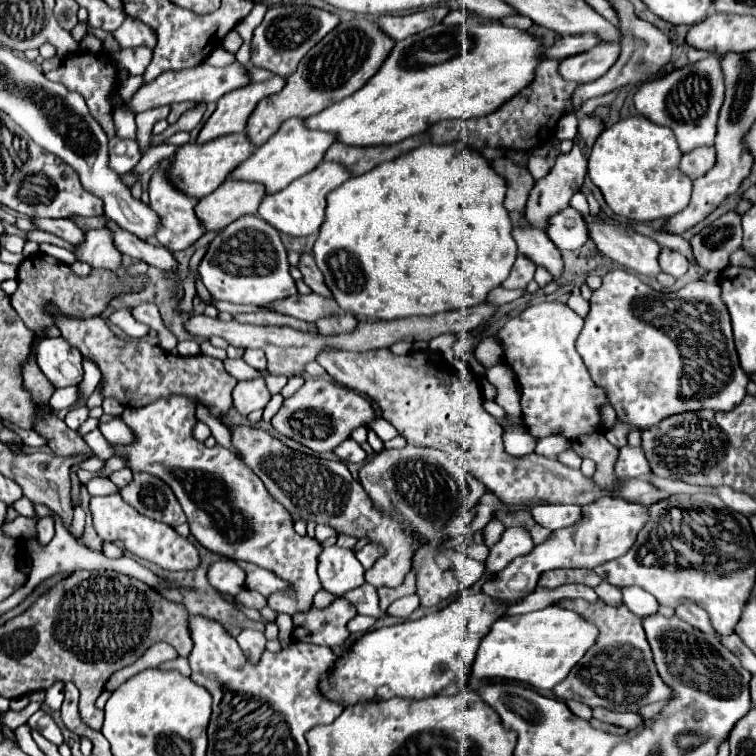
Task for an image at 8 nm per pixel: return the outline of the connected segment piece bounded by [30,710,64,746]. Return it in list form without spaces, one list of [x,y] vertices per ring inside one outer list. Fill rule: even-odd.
[[[38,710],[38,712],[34,712],[34,714],[30,716],[30,728],[34,728],[36,732],[40,732],[46,740],[50,740],[50,742],[56,744],[56,746],[60,746],[60,744],[64,742],[64,736],[62,736],[58,724],[56,724],[54,718],[52,718],[48,712],[44,712],[44,710]]]

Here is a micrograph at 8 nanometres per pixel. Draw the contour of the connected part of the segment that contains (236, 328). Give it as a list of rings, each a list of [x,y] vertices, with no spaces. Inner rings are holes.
[[[204,314],[200,316],[192,316],[184,328],[194,334],[198,340],[206,340],[210,336],[222,336],[226,338],[232,346],[240,346],[240,348],[260,348],[266,358],[268,358],[268,370],[270,374],[282,374],[282,376],[294,376],[300,374],[304,370],[304,366],[308,362],[312,362],[324,348],[326,348],[326,340],[324,336],[316,336],[316,334],[308,334],[290,326],[256,326],[256,324],[240,324],[240,322],[222,322],[216,318],[208,318]]]

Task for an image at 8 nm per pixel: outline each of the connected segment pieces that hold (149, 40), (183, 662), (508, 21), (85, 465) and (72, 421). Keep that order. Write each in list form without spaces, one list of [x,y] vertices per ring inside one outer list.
[[[126,18],[124,24],[114,32],[114,36],[122,48],[138,48],[138,46],[154,48],[156,46],[156,32],[144,22],[134,18]]]
[[[178,657],[176,660],[168,661],[160,666],[160,669],[170,670],[175,669],[178,670],[182,675],[186,677],[190,677],[191,669],[189,666],[189,662],[187,658]]]
[[[514,14],[514,16],[506,16],[506,18],[502,18],[500,22],[506,24],[506,26],[520,28],[520,30],[528,30],[528,28],[532,28],[532,24],[534,24],[530,18],[526,18],[526,16],[518,16],[518,14]]]
[[[93,456],[90,459],[80,463],[80,464],[74,464],[74,466],[71,466],[70,471],[72,472],[78,472],[78,470],[88,470],[91,472],[99,472],[103,469],[105,461],[100,460],[98,457]]]
[[[78,404],[78,406],[74,406],[74,408],[66,414],[64,422],[68,424],[68,428],[78,430],[78,428],[86,422],[86,418],[88,418],[88,408],[86,408],[86,404]]]

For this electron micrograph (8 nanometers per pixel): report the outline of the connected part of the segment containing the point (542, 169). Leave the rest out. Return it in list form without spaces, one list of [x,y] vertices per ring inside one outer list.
[[[530,156],[528,170],[534,176],[534,180],[538,180],[538,178],[542,178],[550,170],[550,162],[546,158],[542,158],[542,156]]]

